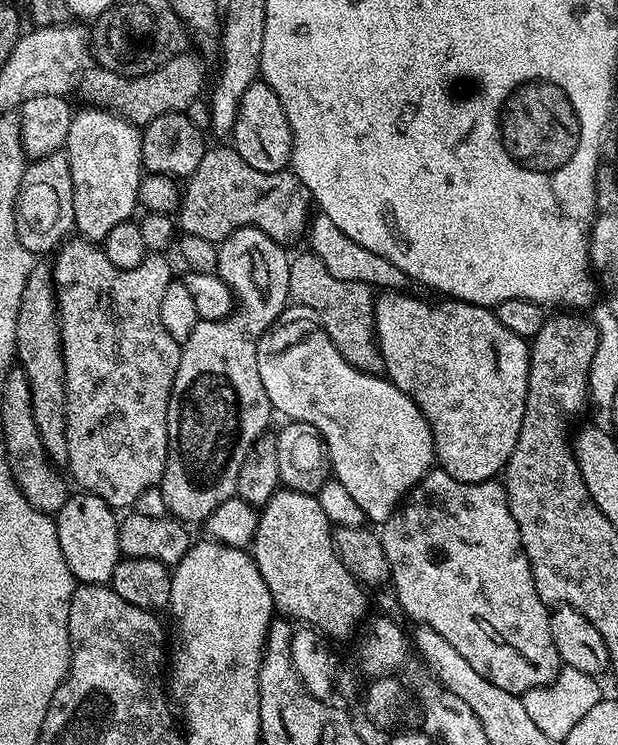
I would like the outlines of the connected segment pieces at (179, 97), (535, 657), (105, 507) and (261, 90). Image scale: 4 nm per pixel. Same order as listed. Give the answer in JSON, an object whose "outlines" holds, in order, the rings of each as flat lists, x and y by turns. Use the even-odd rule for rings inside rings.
{"outlines":[[[191,51,179,52,170,58,170,62,158,66,145,76,121,76,110,68,89,67,79,81,78,93,91,107,116,112,137,126,154,122,154,118,162,118,162,114,185,113,192,102,201,99,200,91,204,88,205,61,195,51]],[[438,466,433,467,432,471,427,472,411,492,404,496,393,515,382,524,378,535,382,550,386,554,390,584,396,587,396,600,410,619,417,620,417,625,433,628,438,634,442,634,442,638,446,638,446,642,450,642,450,646,454,646,454,650,458,650,458,654,462,654,462,658,466,658,466,662,470,662,470,666,474,666,474,670,482,674,482,678,494,682,494,686,502,686,502,690,523,694,541,688,543,684,552,683,560,673,562,665,558,650,554,646,554,638,550,638,550,608,542,602,542,598,538,598,538,590,534,590,530,562,526,558,522,538,518,534,518,522,514,522,514,514,510,514,508,495,503,483,495,479,483,480,477,484,458,482,458,478,450,478,450,474,446,474]],[[83,490,69,495,66,506,55,513,56,529,58,530,58,543,62,545,62,555,66,558,66,566,70,566,70,574,81,584,108,584,114,574,114,566,121,560,120,547,118,546,117,513,103,500,94,494]],[[258,78,246,86,246,94,242,94,242,102,238,102,238,118,232,127,230,140,242,162,246,162,246,166,254,166,254,170,282,172,291,165,290,122,286,118,286,110,282,110,282,102,278,102,278,94,274,94,272,87,263,79]]]}

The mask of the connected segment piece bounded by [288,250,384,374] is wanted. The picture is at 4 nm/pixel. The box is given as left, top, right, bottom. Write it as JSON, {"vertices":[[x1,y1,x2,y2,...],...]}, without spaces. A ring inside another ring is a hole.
{"vertices":[[304,250,301,256,293,255,290,260,289,297,295,303,314,310,320,324,326,330,330,342,354,366,363,372,380,374,384,372,384,359,380,344,376,340,376,302,373,289,362,282,342,282,334,278,326,266,311,251]]}

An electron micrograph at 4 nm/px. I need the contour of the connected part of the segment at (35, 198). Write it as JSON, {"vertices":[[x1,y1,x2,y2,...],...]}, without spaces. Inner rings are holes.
{"vertices":[[63,151,31,161,25,167,16,199,18,242,34,254,55,253,74,228,74,186,70,178,70,162]]}

